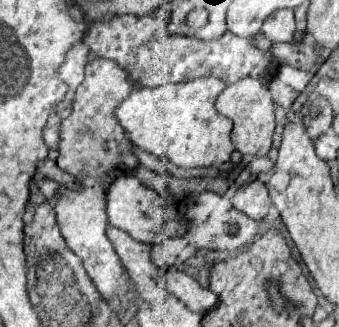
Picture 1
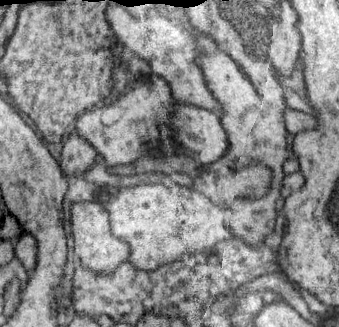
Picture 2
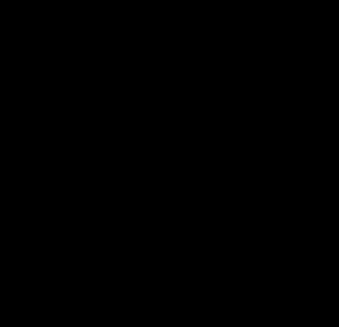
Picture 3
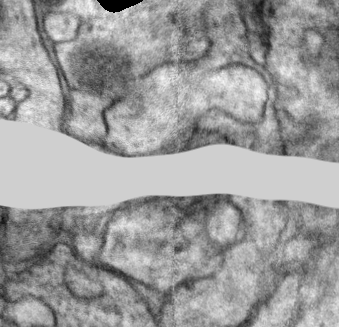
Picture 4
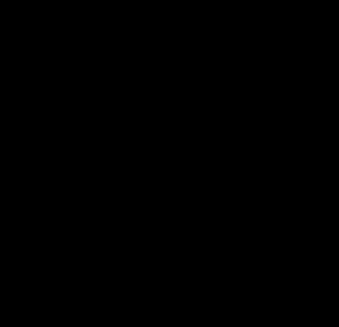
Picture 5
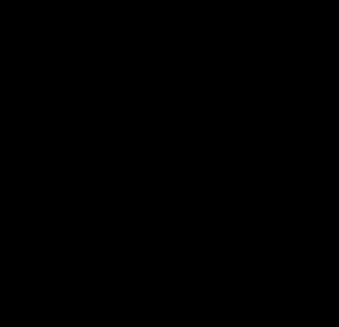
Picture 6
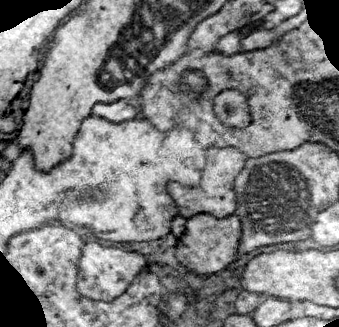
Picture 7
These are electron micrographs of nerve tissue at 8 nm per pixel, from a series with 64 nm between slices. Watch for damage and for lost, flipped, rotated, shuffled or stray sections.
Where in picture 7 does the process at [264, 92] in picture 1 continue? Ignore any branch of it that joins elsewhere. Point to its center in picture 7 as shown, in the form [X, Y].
[208, 245]

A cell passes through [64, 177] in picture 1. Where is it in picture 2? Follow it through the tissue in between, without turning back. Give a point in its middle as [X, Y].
[295, 121]

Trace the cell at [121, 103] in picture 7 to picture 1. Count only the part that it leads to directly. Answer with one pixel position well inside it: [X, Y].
[132, 208]

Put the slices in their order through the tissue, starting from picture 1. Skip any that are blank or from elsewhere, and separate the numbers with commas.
1, 2, 4, 7

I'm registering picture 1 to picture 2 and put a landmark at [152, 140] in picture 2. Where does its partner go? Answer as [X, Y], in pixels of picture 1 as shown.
[177, 208]

